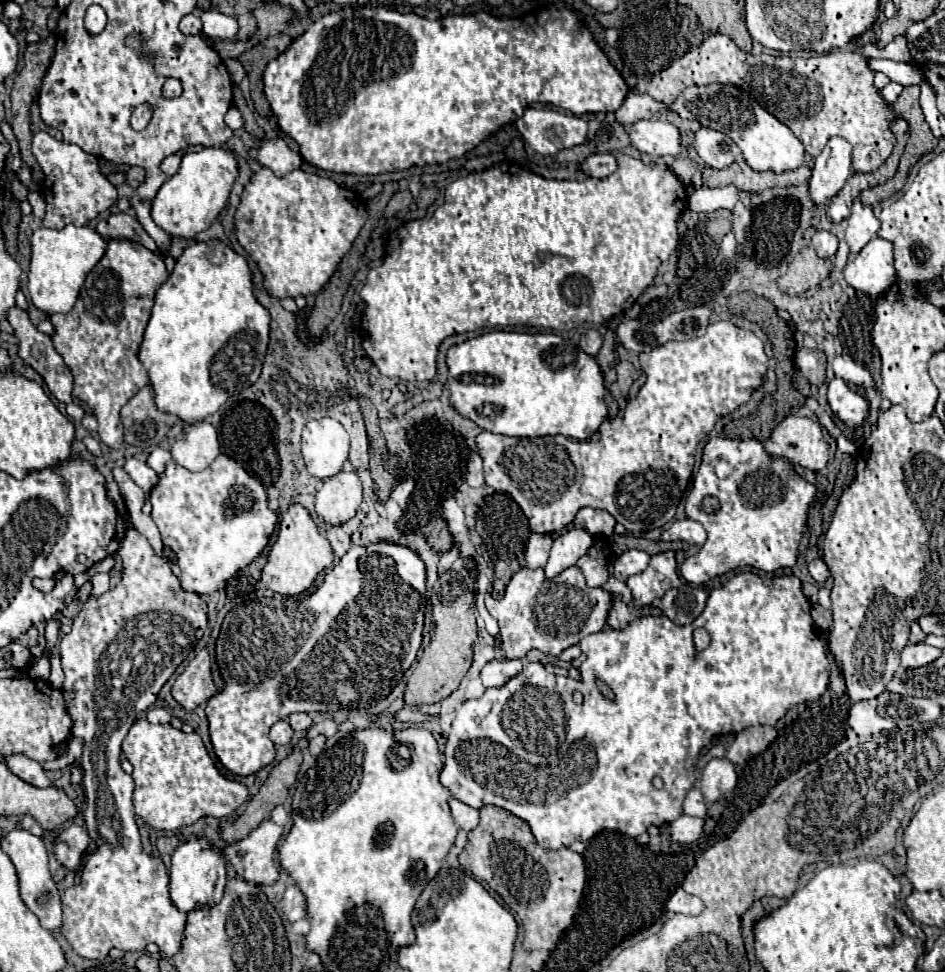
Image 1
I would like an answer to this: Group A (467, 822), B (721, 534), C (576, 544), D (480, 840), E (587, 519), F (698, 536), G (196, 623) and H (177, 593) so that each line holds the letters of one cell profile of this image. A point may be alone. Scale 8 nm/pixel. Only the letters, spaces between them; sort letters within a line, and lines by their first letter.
A
B
C
D
E
F
G H

